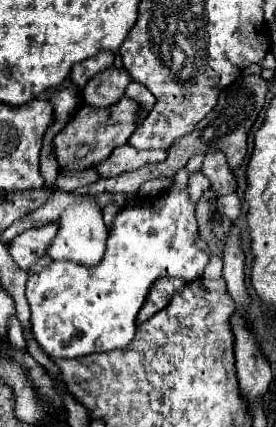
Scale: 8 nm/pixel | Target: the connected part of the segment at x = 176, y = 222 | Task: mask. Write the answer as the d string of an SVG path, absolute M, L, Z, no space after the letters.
M187 190L163 192L153 200L139 202L137 206L123 208L113 222L113 232L107 238L103 260L95 268L83 268L65 260L55 260L51 266L27 280L27 300L31 306L31 326L35 340L53 358L77 358L89 352L107 352L123 348L135 336L137 312L145 302L149 286L161 276L181 276L185 282L201 278L209 254L197 250L193 240L199 234L195 206L189 202Z

